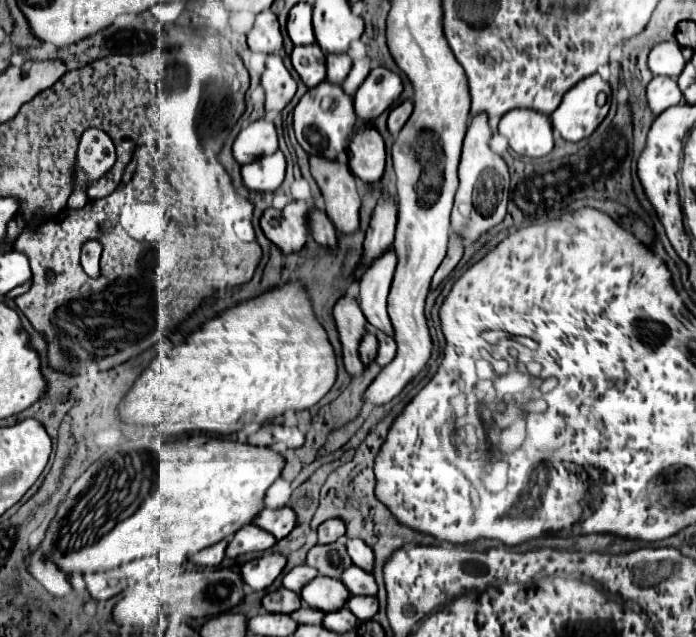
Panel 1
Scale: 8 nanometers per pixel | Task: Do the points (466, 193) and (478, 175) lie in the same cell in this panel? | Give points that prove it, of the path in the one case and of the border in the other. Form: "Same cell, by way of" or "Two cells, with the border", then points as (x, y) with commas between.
Same cell, by way of (467, 182)

